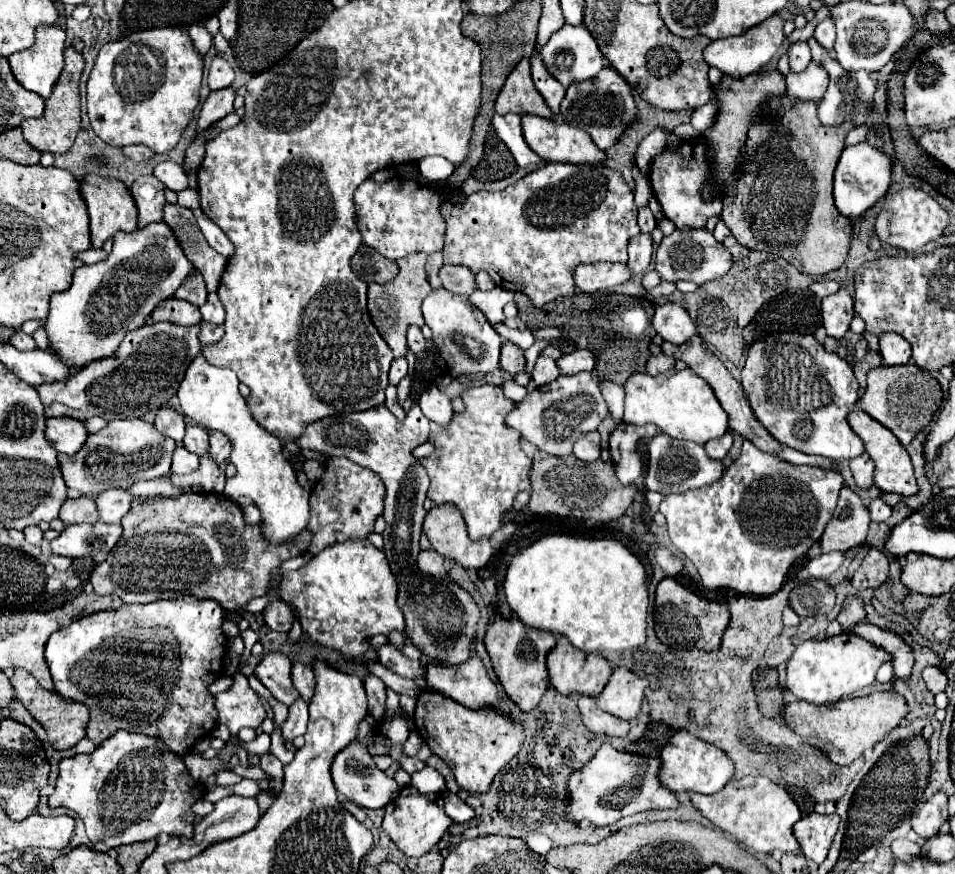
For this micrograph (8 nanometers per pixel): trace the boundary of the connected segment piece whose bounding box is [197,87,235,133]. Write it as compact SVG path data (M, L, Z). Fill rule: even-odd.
M231 87L223 89L223 91L211 91L211 95L205 99L205 103L201 107L201 115L197 121L197 133L203 133L213 123L227 117L235 109L233 99L235 99L235 93Z

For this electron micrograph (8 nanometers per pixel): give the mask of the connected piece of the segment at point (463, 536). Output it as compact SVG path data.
M451 503L435 505L427 511L423 533L429 537L437 553L441 553L445 559L457 561L467 569L483 567L493 553L489 541L469 539L461 511Z

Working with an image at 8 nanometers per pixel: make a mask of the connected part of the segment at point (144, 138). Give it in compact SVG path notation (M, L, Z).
M175 25L137 31L119 41L105 43L99 49L99 55L87 81L87 113L93 131L99 139L115 147L141 143L155 153L171 151L179 143L181 133L199 103L203 69L205 61L193 47L189 33Z

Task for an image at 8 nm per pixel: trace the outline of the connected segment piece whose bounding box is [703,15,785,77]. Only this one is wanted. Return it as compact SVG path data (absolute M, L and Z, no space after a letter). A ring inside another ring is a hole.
M771 15L763 23L759 23L759 25L751 27L751 29L747 29L745 33L741 33L739 37L725 37L725 39L713 41L711 45L705 47L703 55L705 55L705 61L709 65L721 69L723 73L743 77L743 75L761 71L761 67L765 67L769 63L769 59L777 53L783 39L785 39L785 35L783 35L783 19L781 19L781 15Z

